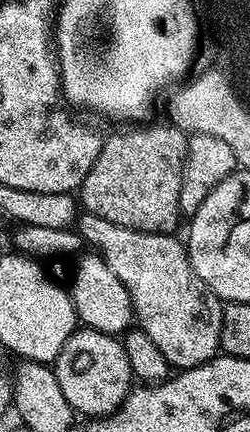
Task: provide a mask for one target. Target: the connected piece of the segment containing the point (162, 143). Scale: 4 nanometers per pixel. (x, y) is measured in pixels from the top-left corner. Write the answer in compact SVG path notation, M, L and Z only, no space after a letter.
M135 122L130 126L119 126L115 133L103 141L101 154L97 154L97 162L93 162L93 170L85 174L83 184L77 189L78 199L88 212L97 214L97 218L105 218L105 222L113 222L117 226L125 226L134 232L176 231L181 213L181 178L183 167L187 161L188 133L182 132L170 122L151 124L152 122Z

